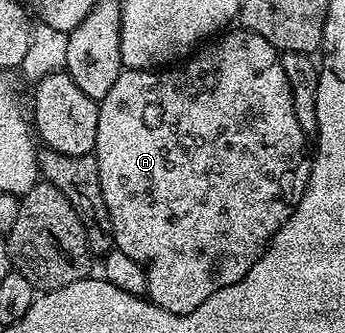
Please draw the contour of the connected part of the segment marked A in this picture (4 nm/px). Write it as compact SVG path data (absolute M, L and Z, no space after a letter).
M247 30L232 31L225 31L219 38L205 43L179 66L172 66L167 70L121 71L114 86L110 86L110 94L99 101L98 138L94 159L98 162L98 179L102 181L102 198L106 198L106 210L110 214L115 251L130 254L130 258L138 262L138 266L144 269L144 277L148 283L147 299L175 316L195 312L215 292L238 282L246 275L250 266L254 266L254 262L258 262L258 258L268 249L276 231L298 206L312 169L310 144L295 118L294 98L283 70L281 53L258 34Z

